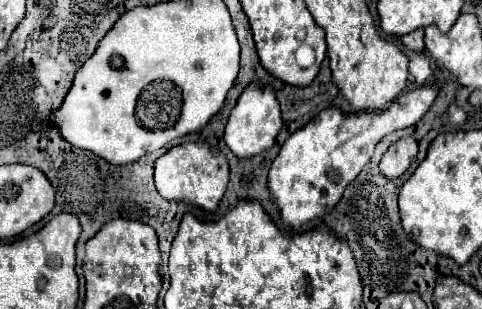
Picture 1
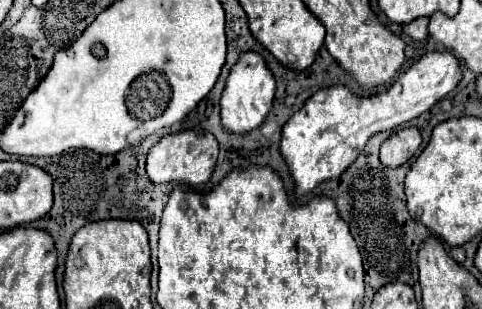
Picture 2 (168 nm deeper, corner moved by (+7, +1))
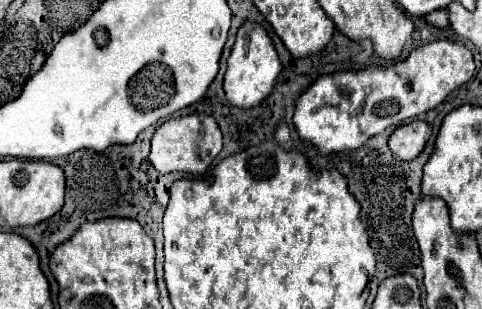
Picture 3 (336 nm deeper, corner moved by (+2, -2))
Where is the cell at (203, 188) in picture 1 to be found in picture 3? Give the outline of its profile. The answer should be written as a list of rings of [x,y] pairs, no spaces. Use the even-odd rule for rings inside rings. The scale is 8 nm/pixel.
[[[190,114],[182,118],[172,118],[164,122],[152,136],[150,164],[160,174],[184,172],[184,174],[204,174],[212,160],[222,150],[222,132],[212,116],[206,114]]]

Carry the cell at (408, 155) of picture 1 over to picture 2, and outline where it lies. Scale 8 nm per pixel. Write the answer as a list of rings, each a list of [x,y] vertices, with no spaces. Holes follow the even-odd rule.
[[[407,127],[399,129],[391,137],[387,137],[381,145],[381,161],[389,167],[399,167],[407,159],[415,155],[415,151],[421,145],[421,133],[417,127]]]

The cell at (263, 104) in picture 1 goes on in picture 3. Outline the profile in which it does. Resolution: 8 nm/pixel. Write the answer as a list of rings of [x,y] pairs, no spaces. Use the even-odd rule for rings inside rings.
[[[246,22],[238,30],[236,44],[234,44],[232,54],[228,58],[228,70],[224,76],[224,92],[226,92],[228,102],[236,108],[242,108],[242,110],[250,110],[250,108],[260,106],[272,94],[280,70],[282,70],[282,64],[276,56],[274,44],[268,38],[266,30],[258,24]]]

